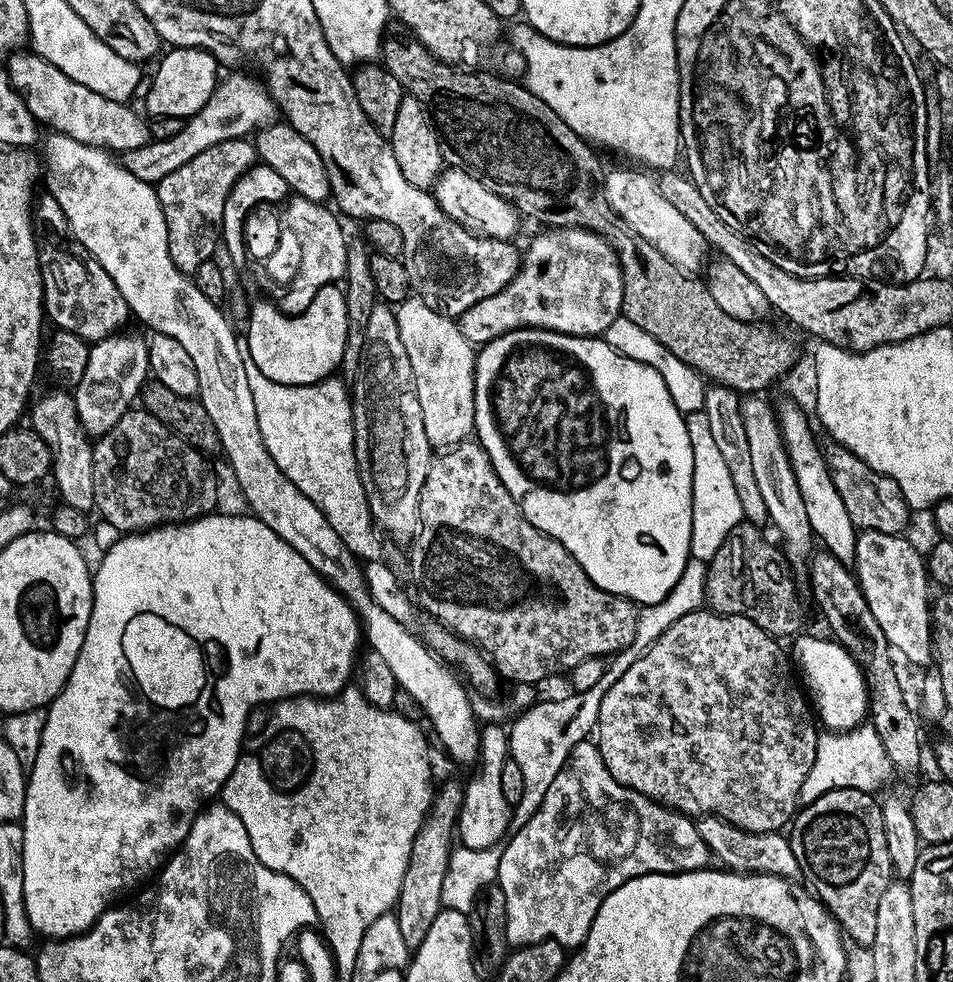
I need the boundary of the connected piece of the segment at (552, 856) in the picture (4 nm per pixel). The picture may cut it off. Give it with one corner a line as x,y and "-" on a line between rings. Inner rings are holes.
585,739
570,750
568,760
558,770
556,777
546,790
545,798
538,811
521,829
513,831
503,845
501,862
498,863
497,881
506,894
506,938
513,949
524,948
527,944
537,944
543,940
553,940
565,950
575,950
583,944
590,934
590,926
602,906
602,902
618,886
627,880
645,876
651,872
697,872
700,868
708,868
710,853
706,842
698,834
695,823
683,812
673,812
656,800
646,796
640,799
644,830
640,846
634,846
634,856
626,856
622,850
624,834
612,834
610,830
590,828
588,822
588,804
596,798
588,792
590,760
604,760
599,747
591,739

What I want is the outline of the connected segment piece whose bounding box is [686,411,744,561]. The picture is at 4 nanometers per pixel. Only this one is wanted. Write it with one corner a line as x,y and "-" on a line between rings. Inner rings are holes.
704,411
692,412
686,416
690,431
690,446
696,449
698,467
692,479
692,529
690,530
690,556
694,559
710,561
718,554
718,546
726,542
730,530
744,520
742,502
734,490
730,470
722,458
714,438
710,434
710,421
-
696,428
700,428
700,432

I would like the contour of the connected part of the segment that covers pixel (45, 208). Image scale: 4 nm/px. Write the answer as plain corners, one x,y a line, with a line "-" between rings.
47,194
40,195
35,197
32,209
32,233
40,254
45,317
51,323
53,320
59,331
78,334
78,338
89,342
119,333
125,327
123,324
130,320
122,290
114,286
114,278
102,270
99,262
73,240
66,214
62,214
56,199

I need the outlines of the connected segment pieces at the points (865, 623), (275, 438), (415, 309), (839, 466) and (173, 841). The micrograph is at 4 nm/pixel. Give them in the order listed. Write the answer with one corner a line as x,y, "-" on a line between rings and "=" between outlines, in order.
820,550
811,557
806,569
806,576
812,579
812,596
816,599
816,604
820,607
820,612
824,615
824,620
828,623
831,639
839,642
860,664
864,677
867,680
868,691
870,693
870,723
872,729
882,738
882,746
890,758
893,769
904,776
912,776
920,768
920,724
922,720
919,715
908,705
908,700
904,697
904,692
900,689
900,680
896,677
896,668
892,665
893,649
888,646
886,634
882,634
882,626
878,626
874,614
870,614
870,606
860,589
860,583
856,581
853,569
825,550
=
246,346
241,347
240,353
246,362
246,382
250,382
250,394
254,394
254,410
258,414
258,430
262,432
262,442
266,446
270,458
274,458
278,470
282,470
282,474
286,474
286,478
290,478
290,482
294,482
294,486
298,486
298,490
302,490
302,494
306,494
306,498
310,498
310,502
314,502
319,508
324,509
326,522
350,520
350,518
372,518
370,509
360,512
360,495
364,492
364,487
360,481
360,471
356,465
356,447
354,446
354,430
352,429
352,397
349,385
336,380
337,378
319,380
316,384
279,384
266,378
266,374
262,374
262,370
258,370
258,366
254,366
254,358
250,358
250,350
=
412,294
395,305
398,334
414,370
414,386
418,390
418,406
422,406
422,426
428,443
436,450
447,450
473,435
474,378
477,349
465,338
459,323
431,308
419,296
=
832,446
829,452
827,450
826,459
834,486
842,498
843,505
846,506
847,513
850,514
850,521
857,530
878,530
882,534
895,536
905,531
910,505
904,501
904,489
898,486
898,482
894,482
892,476
875,472
862,462
862,458
839,446
=
245,514
245,516
220,515
199,516
196,520
185,520
183,524
162,524
158,528
149,528
147,532
133,532
121,535
120,540
100,556
100,565
97,568
95,565
92,572
92,609
90,610
90,622
86,626
86,634
82,642
82,650
78,650
78,658
70,670
70,678
64,684
64,688
56,695
55,700
47,705
46,715
42,721
42,746
36,748
34,766
27,769
26,772
28,785
26,786
26,802
24,803
24,815
22,817
24,826
24,841
22,842
24,901
26,902
26,914
33,933
40,935
41,932
42,935
48,936
44,938
71,938
79,936
81,932
87,932
105,910
117,903
116,896
130,891
131,888
138,887
147,876
153,875
152,877
155,877
157,875
161,865
169,859
171,853
175,852
183,844
186,834
190,834
190,826
196,821
197,814
212,798
208,796
214,795
219,788
221,791
227,785
228,775
234,770
236,759
242,754
240,739
244,736
244,723
247,722
248,715
251,714
252,707
255,704
269,703
268,705
271,705
273,702
287,700
290,696
331,698
344,688
349,687
348,675
351,672
353,675
358,664
358,653
362,648
362,625
356,615
355,608
328,581
320,577
318,570
314,570
314,566
310,566
310,562
306,562
306,558
302,558
302,554
298,554
298,550
294,550
294,546
282,542
282,538
278,538
278,534
274,534
274,530
270,530
270,526
266,526
266,522
262,522
257,516
251,514

